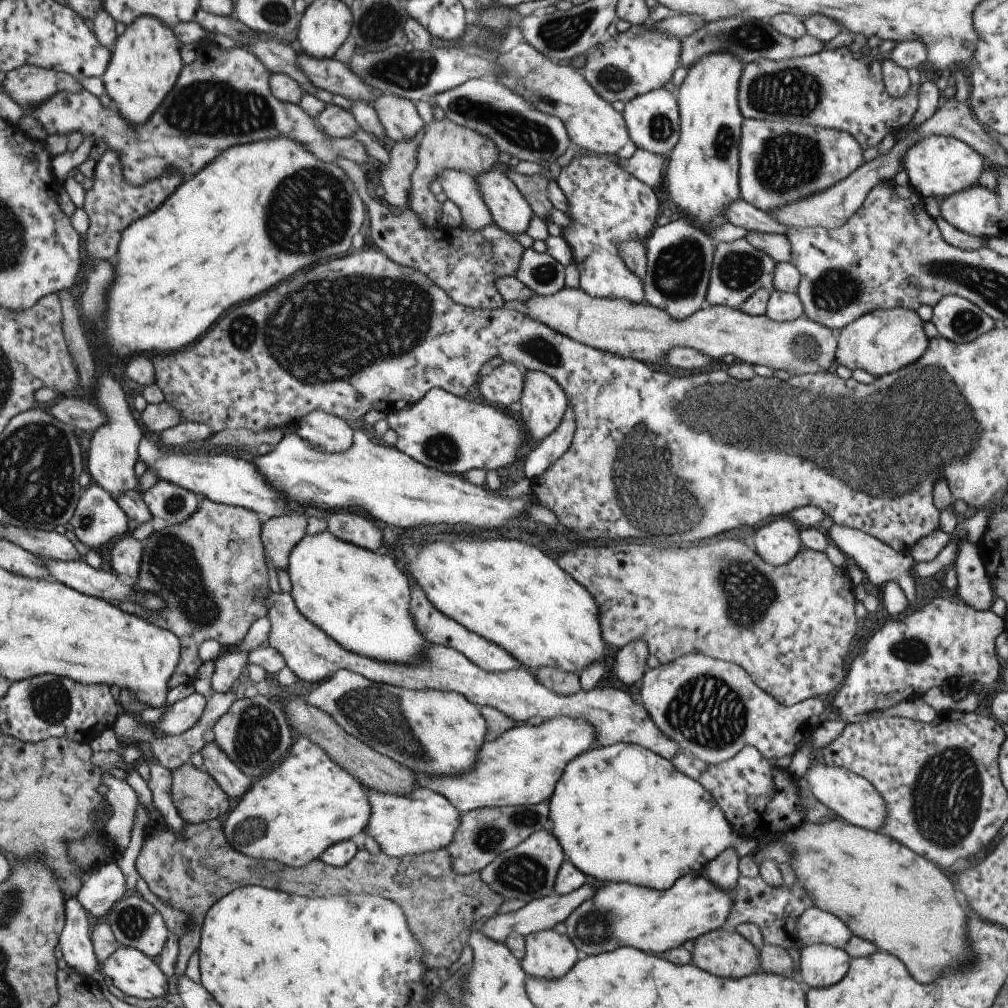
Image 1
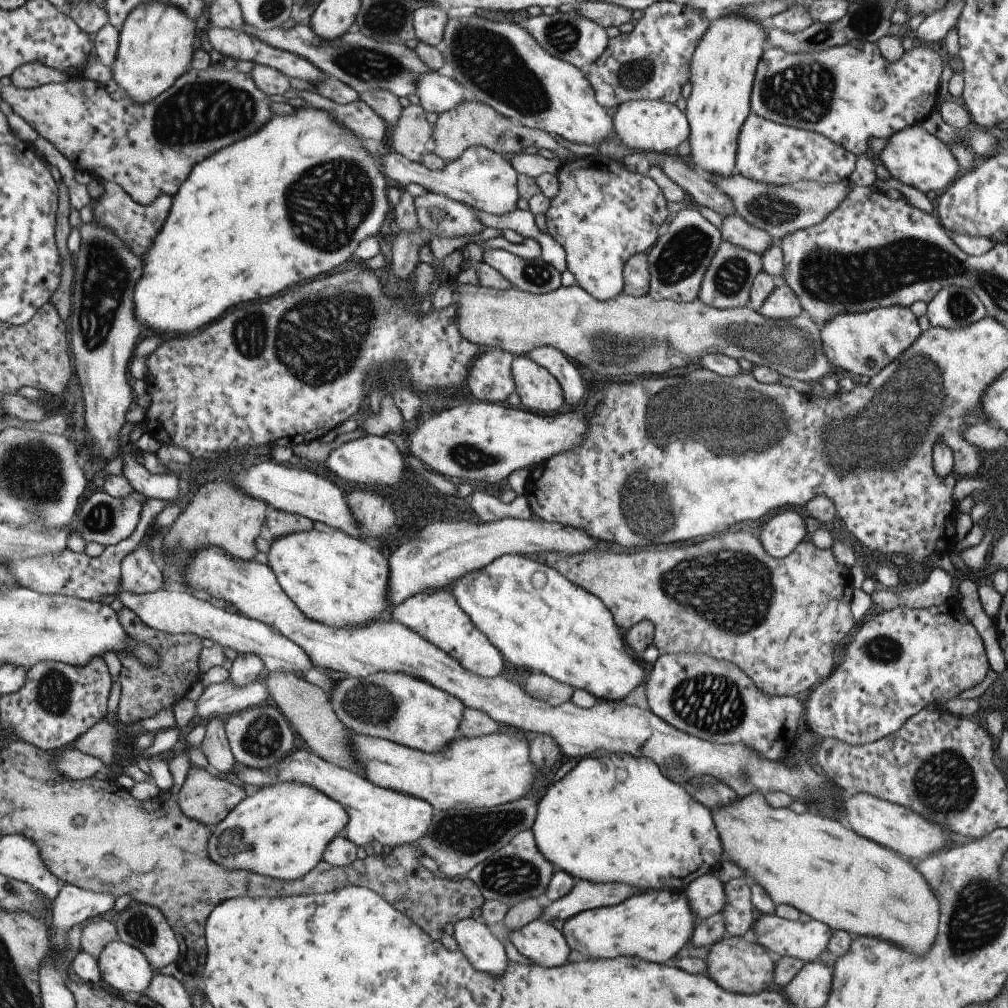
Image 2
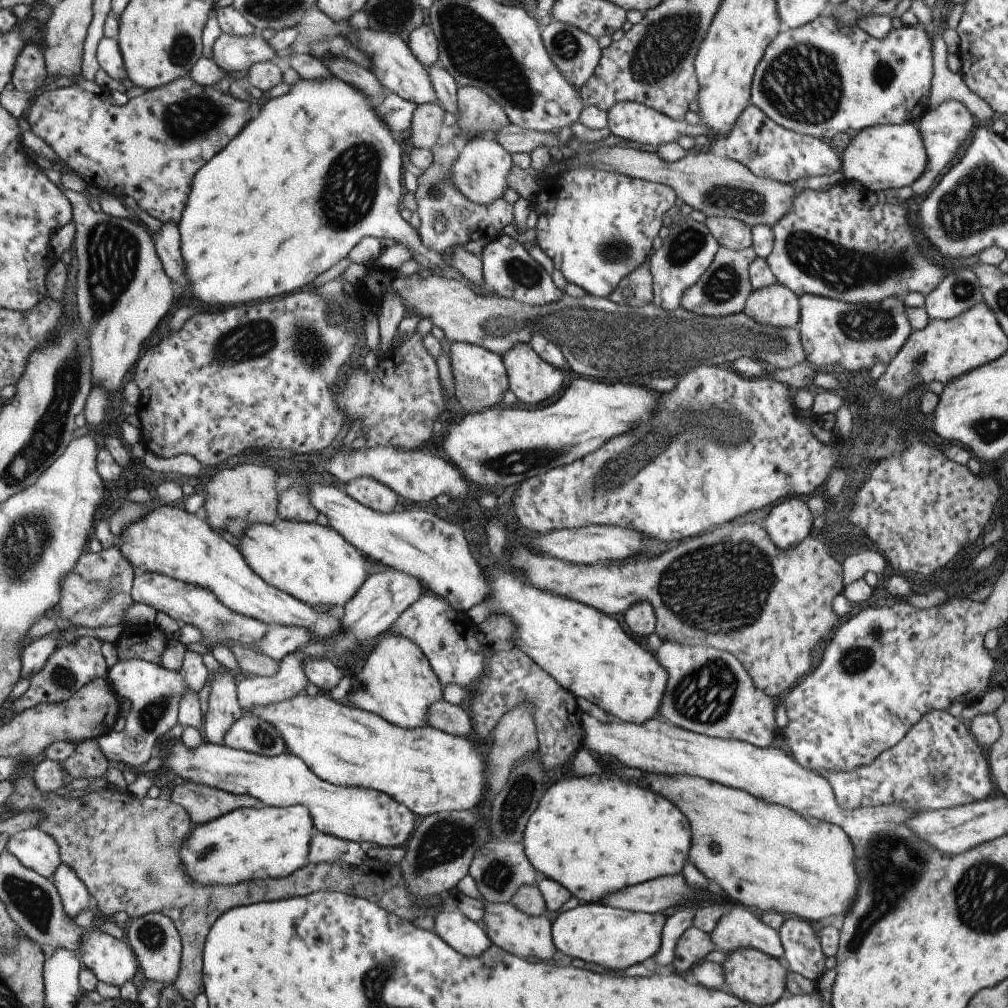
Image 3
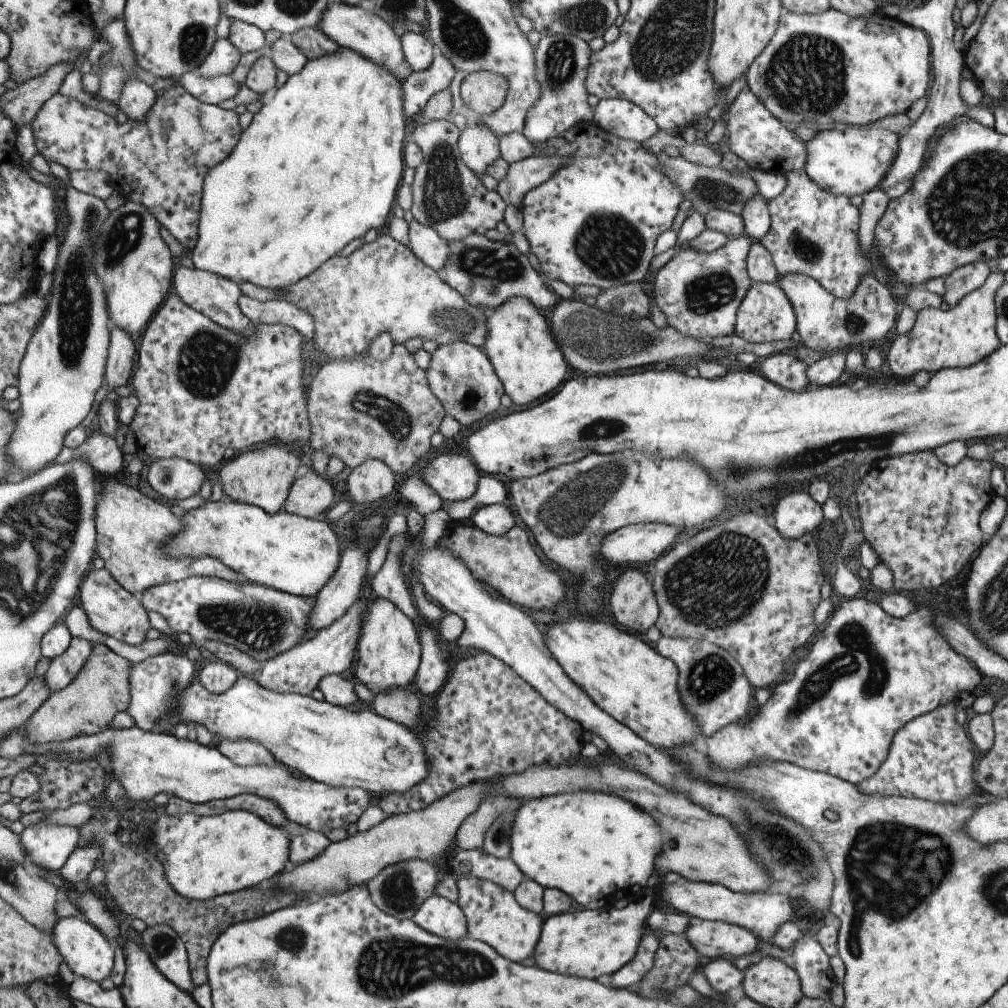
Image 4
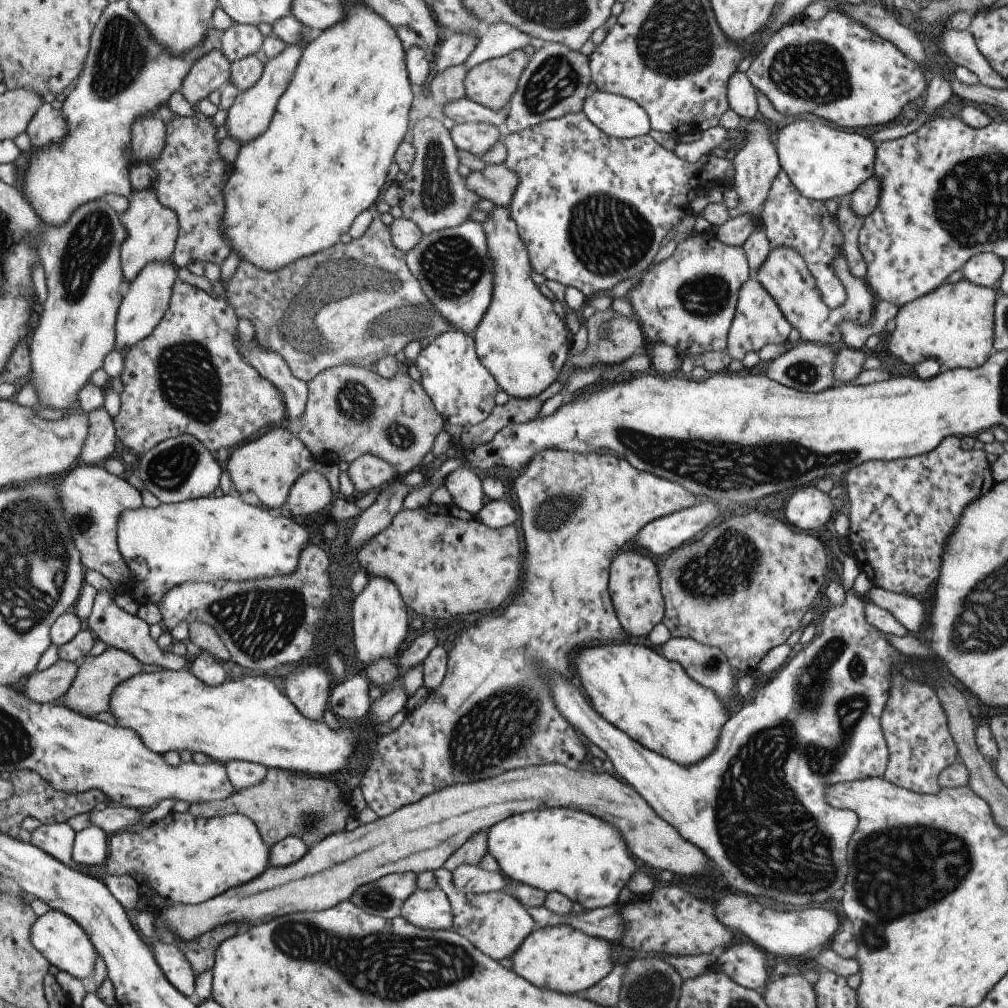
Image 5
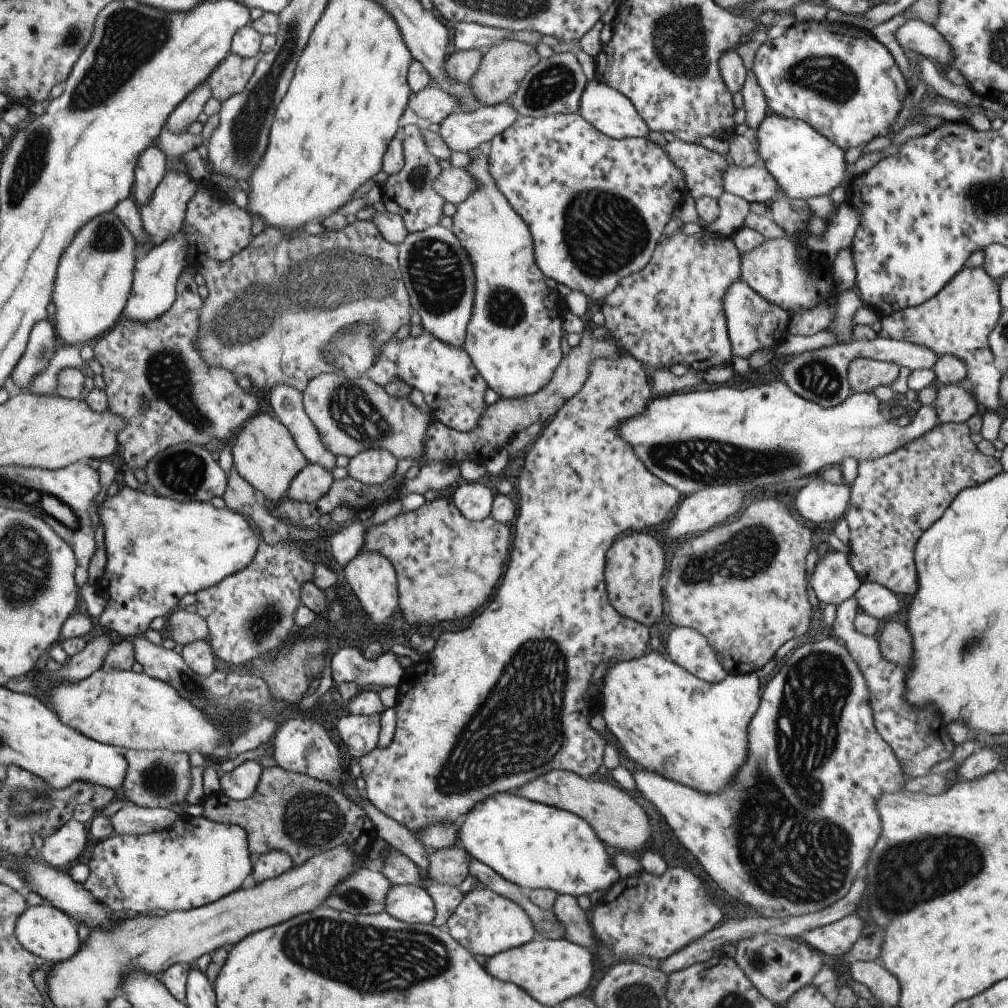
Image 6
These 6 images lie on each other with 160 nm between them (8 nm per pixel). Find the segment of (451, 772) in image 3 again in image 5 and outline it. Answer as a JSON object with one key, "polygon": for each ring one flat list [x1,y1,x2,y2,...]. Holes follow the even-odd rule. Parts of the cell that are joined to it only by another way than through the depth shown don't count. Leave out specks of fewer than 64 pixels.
{"polygon":[[189,668,181,671,170,671,169,669,161,669,160,671,134,674,130,676,129,679,123,680,123,682,117,685,110,692,108,710,109,714,113,716,115,720,115,726,123,727,126,729,131,729,136,735,141,739,141,742,148,748,151,752,162,755,167,751,177,751,189,750,191,754,193,752,202,752,205,756,209,757,213,761,218,763,226,763,230,760,240,760,250,763,262,764,268,769,280,769,281,771,286,770,297,770,297,772,306,772,307,775,315,775,319,777,327,776,328,774,335,774,338,770,346,771,345,766,347,766,347,758,351,756,354,752,353,747,356,746,355,736,350,729,344,729,344,726,339,724,339,730,337,732,331,732,327,728,323,719,321,721,310,721,304,717,304,714,300,713,291,704,291,701,286,697,286,695,281,694,279,690,273,685,273,683,265,677,239,677,239,680,227,680,218,684,216,687,212,687,203,684,193,673,190,672]]}

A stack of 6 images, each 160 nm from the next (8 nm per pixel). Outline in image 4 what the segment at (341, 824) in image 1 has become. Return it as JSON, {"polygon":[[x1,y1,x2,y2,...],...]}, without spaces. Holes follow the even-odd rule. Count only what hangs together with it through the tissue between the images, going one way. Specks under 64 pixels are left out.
{"polygon":[[161,810,150,826,157,848,155,856,163,864,167,884,184,898,197,901,210,900,269,880,273,874,283,872,283,864,289,856,289,838,284,828,245,810,201,817,167,816]]}

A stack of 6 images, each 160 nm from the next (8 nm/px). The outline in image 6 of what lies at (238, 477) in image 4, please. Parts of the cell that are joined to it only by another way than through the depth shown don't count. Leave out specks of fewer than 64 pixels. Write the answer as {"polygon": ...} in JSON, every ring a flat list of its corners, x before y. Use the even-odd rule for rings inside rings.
{"polygon":[[257,411,240,426,231,453,237,474,254,488,259,497,275,504,285,496,291,479,307,464,285,425,265,412]]}

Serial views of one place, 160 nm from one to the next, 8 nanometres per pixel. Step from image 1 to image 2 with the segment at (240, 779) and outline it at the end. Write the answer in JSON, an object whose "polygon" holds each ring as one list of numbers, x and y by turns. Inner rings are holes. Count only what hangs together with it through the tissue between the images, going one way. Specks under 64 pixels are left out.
{"polygon":[[211,717,203,725,205,732,200,749,209,766,213,766,220,776,229,778,235,762,224,731,223,720]]}

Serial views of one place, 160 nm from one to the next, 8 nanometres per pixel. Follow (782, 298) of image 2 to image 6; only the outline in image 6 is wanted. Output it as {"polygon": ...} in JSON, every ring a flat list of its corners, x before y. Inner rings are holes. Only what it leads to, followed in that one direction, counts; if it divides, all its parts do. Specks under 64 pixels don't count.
{"polygon":[[743,280,728,286,728,290,722,296,722,305,731,352,739,358,747,359,747,356,753,354,755,350,761,350,761,348,773,350,788,336,789,312,761,298]]}

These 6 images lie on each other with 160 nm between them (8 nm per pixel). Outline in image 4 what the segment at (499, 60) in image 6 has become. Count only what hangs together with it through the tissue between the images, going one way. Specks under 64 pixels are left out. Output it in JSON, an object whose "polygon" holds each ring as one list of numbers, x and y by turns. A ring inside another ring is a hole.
{"polygon":[[471,72,459,86,459,97,463,105,479,117,486,117,496,112,504,102,507,82,503,76,493,72]]}

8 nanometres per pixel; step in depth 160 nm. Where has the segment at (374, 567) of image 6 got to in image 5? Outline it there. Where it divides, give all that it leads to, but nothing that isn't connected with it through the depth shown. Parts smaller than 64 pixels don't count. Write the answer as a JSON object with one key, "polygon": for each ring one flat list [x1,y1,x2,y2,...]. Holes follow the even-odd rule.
{"polygon":[[367,574,365,586,355,595,352,604,352,634,356,658,362,663,363,670,367,663,385,657,396,660,400,655,399,646,407,634,407,610,404,600,393,582,388,578]]}

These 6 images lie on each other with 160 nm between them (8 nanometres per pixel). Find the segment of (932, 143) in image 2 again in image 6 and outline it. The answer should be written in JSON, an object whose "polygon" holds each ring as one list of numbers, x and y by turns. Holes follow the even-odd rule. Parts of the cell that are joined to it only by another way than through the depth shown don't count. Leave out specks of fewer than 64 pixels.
{"polygon":[[767,111,754,134,757,136,754,142,757,156,785,197,805,201,817,195,828,194,837,185,846,188,854,178,849,170,851,166,843,163,845,151,805,121,786,119]]}

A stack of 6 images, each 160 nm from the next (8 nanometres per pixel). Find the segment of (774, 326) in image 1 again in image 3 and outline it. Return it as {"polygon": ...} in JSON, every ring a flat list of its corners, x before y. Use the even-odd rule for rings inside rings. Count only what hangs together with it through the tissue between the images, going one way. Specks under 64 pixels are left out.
{"polygon":[[374,262,364,265,363,275,351,287,352,292,359,298,363,307,368,304,369,310,375,312,386,296,397,295,401,299,404,310,411,308,415,315,429,318,432,326,437,326,449,342,471,343,499,356,515,343,527,343,531,334,530,329,532,329,532,332,541,333,541,336,557,345,566,360,570,376,592,376,596,381,629,382,631,380,629,376,649,376,651,378,655,377,658,372,684,374,696,365,726,366,739,357,752,357,764,361,769,370,786,369,806,360,805,352,802,351,799,342,797,326,793,328,763,326,745,316,743,311,723,318,706,318,706,316,697,316,679,308,671,312,664,311,649,303,642,307,620,304,616,312,598,312,589,308,589,296,581,296,581,300,572,300,566,295,552,303,534,306,534,304,499,297,491,291,487,295,481,295,467,288,460,281,431,273,425,278,419,278,417,273,409,277,399,273,381,269]]}

